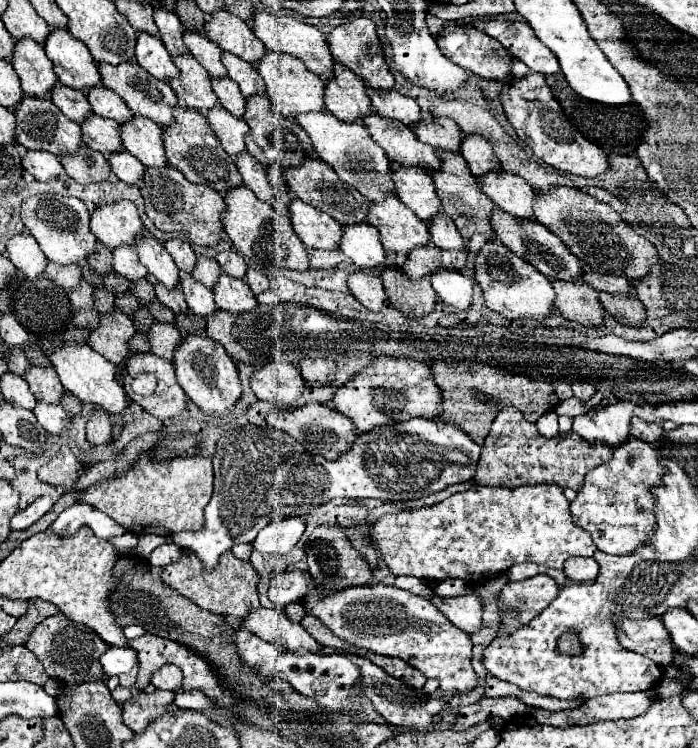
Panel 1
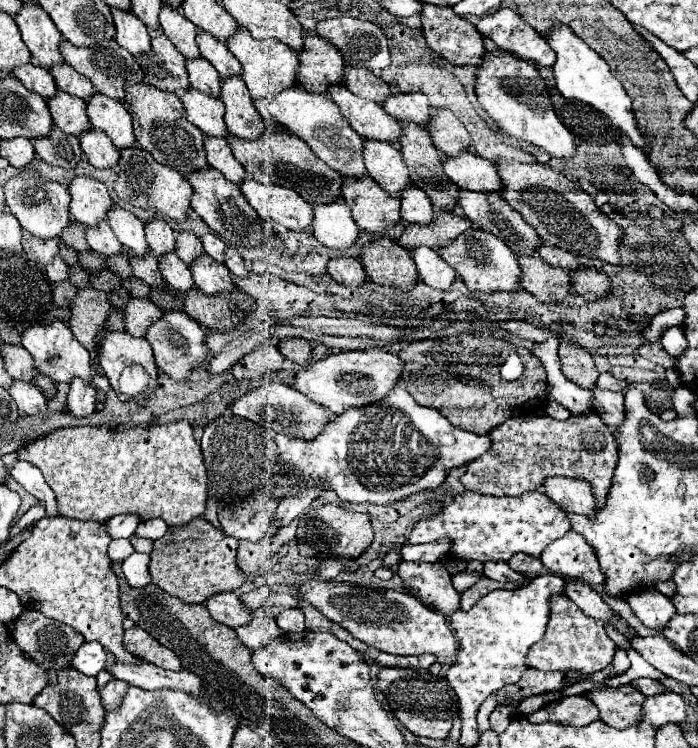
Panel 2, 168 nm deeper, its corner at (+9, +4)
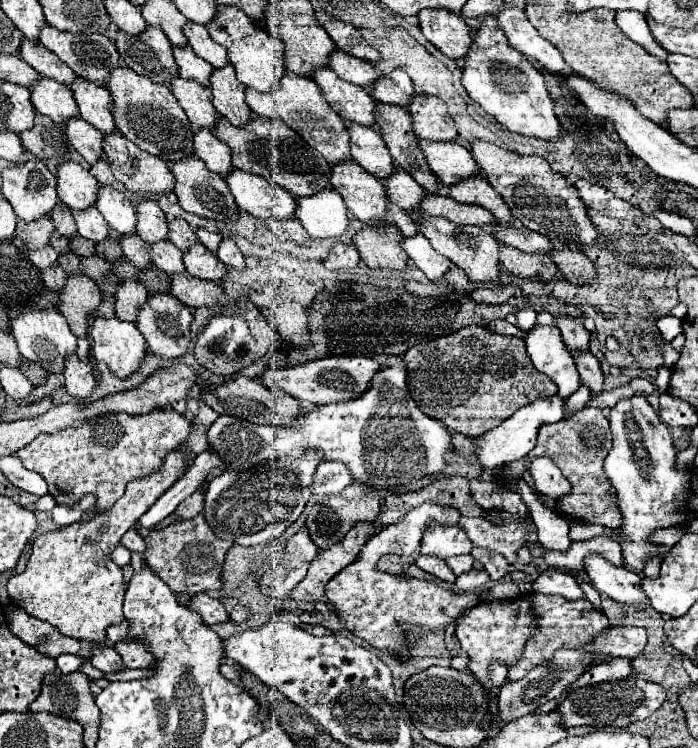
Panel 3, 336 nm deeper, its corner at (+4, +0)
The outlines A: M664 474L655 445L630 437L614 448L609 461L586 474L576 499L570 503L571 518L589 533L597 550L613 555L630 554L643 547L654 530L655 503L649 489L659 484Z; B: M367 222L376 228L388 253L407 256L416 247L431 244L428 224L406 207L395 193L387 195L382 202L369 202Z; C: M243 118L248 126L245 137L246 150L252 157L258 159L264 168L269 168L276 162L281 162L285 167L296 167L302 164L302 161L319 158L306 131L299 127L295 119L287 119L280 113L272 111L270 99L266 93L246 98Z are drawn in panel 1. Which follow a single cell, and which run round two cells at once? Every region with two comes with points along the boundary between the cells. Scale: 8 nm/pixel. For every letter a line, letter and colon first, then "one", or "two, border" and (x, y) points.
A: one
B: one
C: one

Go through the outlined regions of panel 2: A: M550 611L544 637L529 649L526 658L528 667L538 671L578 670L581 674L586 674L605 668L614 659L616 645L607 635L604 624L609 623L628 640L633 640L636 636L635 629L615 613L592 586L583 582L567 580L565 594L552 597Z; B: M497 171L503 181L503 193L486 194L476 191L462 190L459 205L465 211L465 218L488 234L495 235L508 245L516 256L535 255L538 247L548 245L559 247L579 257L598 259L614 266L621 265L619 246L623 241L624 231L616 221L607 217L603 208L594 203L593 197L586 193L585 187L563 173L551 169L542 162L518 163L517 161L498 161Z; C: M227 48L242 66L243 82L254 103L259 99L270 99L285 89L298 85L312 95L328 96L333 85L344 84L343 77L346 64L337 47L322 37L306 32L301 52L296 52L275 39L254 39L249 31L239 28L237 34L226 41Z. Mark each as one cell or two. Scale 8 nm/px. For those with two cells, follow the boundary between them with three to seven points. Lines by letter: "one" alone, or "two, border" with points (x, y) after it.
A: two, border (564, 594), (590, 617), (604, 623)
B: two, border (500, 193), (500, 196), (530, 224), (543, 244)
C: two, border (298, 52), (297, 82), (299, 84)

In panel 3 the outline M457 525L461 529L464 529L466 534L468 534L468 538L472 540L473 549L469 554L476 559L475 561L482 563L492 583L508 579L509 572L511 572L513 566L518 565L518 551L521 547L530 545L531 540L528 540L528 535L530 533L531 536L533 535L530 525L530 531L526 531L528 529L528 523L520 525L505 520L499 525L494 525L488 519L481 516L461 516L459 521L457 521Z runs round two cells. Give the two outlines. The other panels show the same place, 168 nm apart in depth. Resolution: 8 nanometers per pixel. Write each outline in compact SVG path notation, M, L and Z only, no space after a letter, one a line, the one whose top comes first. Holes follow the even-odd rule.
M461 516L457 525L466 531L468 538L472 540L473 548L490 549L502 554L512 566L518 565L518 551L521 547L529 546L531 540L528 535L533 531L528 523L517 524L505 520L501 524L494 525L484 517Z
M473 548L469 553L475 561L480 561L490 577L492 583L501 582L508 579L509 572L513 569L511 563L503 558L502 554L497 554L496 551L490 549Z

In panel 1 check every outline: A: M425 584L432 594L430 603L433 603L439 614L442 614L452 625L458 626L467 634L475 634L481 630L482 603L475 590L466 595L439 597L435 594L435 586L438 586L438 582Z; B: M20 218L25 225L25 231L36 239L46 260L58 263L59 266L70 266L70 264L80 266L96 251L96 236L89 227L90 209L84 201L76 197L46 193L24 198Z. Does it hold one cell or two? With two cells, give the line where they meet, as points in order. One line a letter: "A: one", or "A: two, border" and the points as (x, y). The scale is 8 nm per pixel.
A: one
B: one

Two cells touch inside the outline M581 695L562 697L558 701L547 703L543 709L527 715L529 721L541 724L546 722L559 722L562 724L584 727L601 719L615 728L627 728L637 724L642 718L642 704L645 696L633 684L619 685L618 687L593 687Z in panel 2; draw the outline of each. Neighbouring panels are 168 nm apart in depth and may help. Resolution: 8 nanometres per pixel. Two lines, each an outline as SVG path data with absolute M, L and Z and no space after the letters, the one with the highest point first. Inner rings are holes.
M633 684L618 687L593 687L583 696L596 703L600 719L615 728L627 728L642 718L645 696Z
M581 694L551 701L543 709L539 709L526 717L536 724L559 722L574 725L574 727L584 727L600 718L600 710L596 703Z

